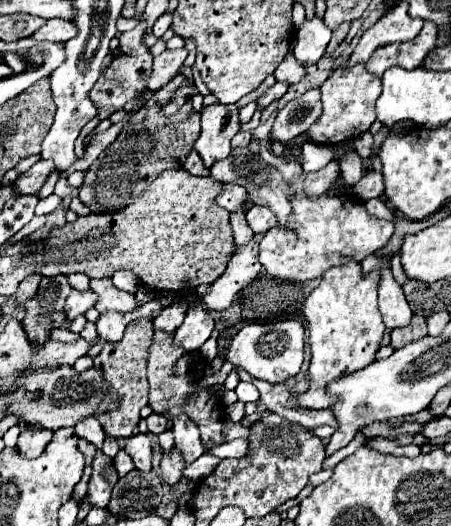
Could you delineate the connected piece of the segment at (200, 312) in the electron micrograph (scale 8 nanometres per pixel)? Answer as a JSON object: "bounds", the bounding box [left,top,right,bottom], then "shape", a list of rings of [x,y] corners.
{"bounds":[175,301,213,351],"shape":[[[197,301],[193,307],[189,307],[181,327],[175,331],[175,343],[179,343],[185,351],[197,351],[211,337],[213,327],[213,315],[201,301]]]}

